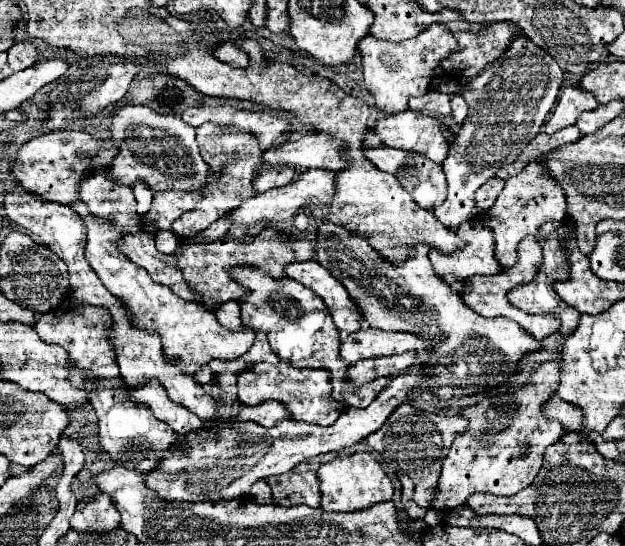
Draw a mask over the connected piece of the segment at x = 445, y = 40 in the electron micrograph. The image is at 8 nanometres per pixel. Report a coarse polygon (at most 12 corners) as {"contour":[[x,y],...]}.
{"contour":[[433,23],[401,43],[357,47],[377,109],[405,111],[459,47]]}

